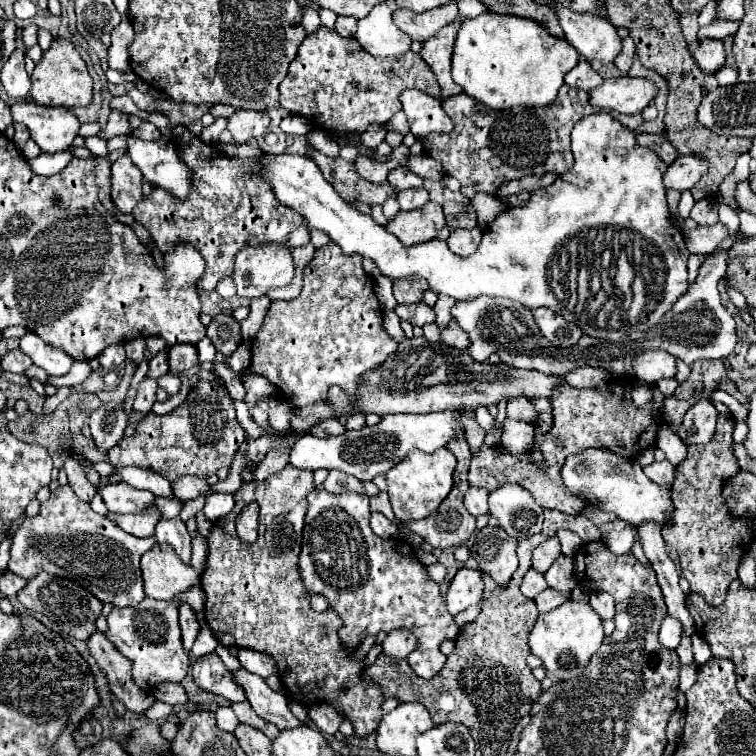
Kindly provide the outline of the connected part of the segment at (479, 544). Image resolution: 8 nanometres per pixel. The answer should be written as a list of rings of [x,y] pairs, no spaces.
[[[484,526],[470,540],[470,556],[476,558],[482,572],[504,586],[518,568],[518,540],[508,536],[500,526]]]

